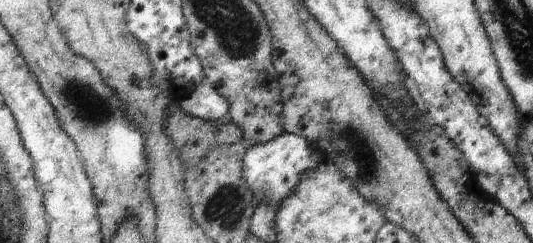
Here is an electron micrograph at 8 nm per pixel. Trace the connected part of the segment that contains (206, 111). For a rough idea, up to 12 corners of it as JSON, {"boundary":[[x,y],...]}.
{"boundary":[[206,81],[176,102],[186,114],[217,121],[229,102]]}

